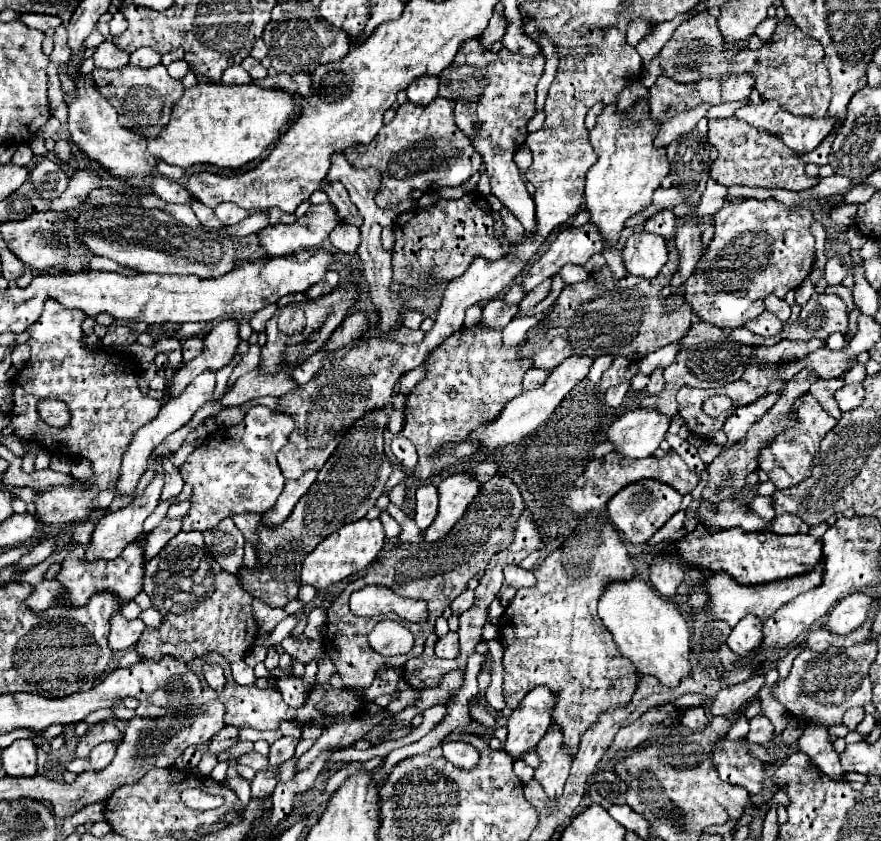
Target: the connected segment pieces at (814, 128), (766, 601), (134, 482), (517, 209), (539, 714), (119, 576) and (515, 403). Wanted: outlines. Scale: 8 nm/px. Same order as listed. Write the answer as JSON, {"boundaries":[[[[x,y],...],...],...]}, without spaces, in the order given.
{"boundaries":[[[[762,100],[760,104],[746,104],[734,116],[740,118],[740,120],[746,120],[748,124],[752,124],[760,130],[782,136],[784,144],[788,148],[796,150],[798,154],[806,154],[810,150],[816,150],[824,142],[824,138],[834,130],[834,124],[836,124],[836,118],[830,118],[830,116],[824,116],[824,118],[798,118],[798,116],[790,114],[788,110],[782,110],[782,106],[778,106],[778,102],[766,102],[766,100]]],[[[822,556],[822,562],[818,566],[814,566],[816,570],[810,570],[810,574],[800,574],[798,578],[784,578],[782,582],[768,582],[768,584],[758,584],[758,586],[742,586],[738,582],[734,582],[734,578],[730,578],[730,574],[714,574],[714,578],[706,580],[706,588],[710,594],[710,614],[714,618],[726,620],[732,628],[748,614],[758,616],[762,622],[766,622],[766,618],[770,618],[780,606],[788,604],[792,598],[796,598],[798,594],[804,594],[808,590],[812,590],[814,586],[820,586],[822,582],[822,572],[824,572],[824,560],[826,556]]],[[[204,372],[204,374],[200,374],[178,398],[174,398],[174,400],[170,400],[170,402],[166,402],[164,406],[162,406],[162,410],[160,410],[160,414],[150,422],[150,424],[146,424],[146,426],[142,426],[136,434],[134,434],[134,438],[132,438],[132,442],[130,442],[130,446],[128,446],[128,450],[126,450],[126,456],[124,456],[124,460],[122,460],[122,466],[120,466],[120,474],[118,474],[118,484],[116,484],[116,496],[132,496],[134,492],[136,492],[136,486],[138,486],[138,480],[142,478],[142,474],[146,472],[146,466],[148,466],[148,458],[150,458],[150,454],[152,454],[152,450],[168,436],[168,434],[172,434],[172,432],[176,432],[176,430],[180,430],[192,416],[194,416],[194,412],[202,406],[202,404],[206,404],[206,402],[210,402],[212,400],[212,394],[214,394],[214,386],[216,386],[216,380],[214,380],[214,372]]],[[[474,140],[472,144],[484,156],[492,194],[504,206],[508,206],[508,210],[522,222],[524,230],[530,234],[536,226],[534,200],[526,192],[526,184],[522,182],[520,170],[514,162],[516,150],[498,150],[490,140]]],[[[536,686],[508,718],[508,738],[504,750],[512,758],[520,758],[524,752],[536,748],[552,724],[552,708],[556,696],[546,686]]],[[[132,542],[130,546],[126,546],[122,550],[122,554],[118,558],[110,560],[94,560],[94,562],[86,562],[86,544],[76,544],[66,558],[60,562],[60,572],[54,576],[62,588],[64,588],[64,596],[60,598],[60,604],[68,604],[70,608],[80,608],[86,606],[86,602],[100,592],[110,592],[118,598],[120,606],[124,606],[126,602],[134,600],[140,592],[142,592],[142,582],[144,582],[144,566],[146,566],[146,558],[144,558],[144,550],[142,550],[142,542]]],[[[570,356],[566,358],[560,366],[556,366],[548,380],[536,388],[536,390],[528,390],[522,396],[514,398],[500,414],[498,420],[478,428],[474,434],[482,440],[484,448],[500,448],[500,446],[508,446],[508,444],[516,444],[520,440],[526,438],[526,434],[534,432],[536,426],[542,426],[542,422],[546,422],[546,418],[550,418],[554,406],[558,406],[558,402],[562,402],[562,394],[568,394],[570,390],[574,390],[574,386],[578,386],[580,380],[584,380],[588,376],[588,370],[592,366],[592,358],[586,356]]]]}

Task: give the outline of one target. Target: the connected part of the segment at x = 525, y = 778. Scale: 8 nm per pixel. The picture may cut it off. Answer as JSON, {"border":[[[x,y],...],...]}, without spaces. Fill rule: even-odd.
{"border":[[[516,760],[514,762],[514,774],[522,780],[522,782],[530,782],[534,776],[534,770],[524,762],[524,760]]]}

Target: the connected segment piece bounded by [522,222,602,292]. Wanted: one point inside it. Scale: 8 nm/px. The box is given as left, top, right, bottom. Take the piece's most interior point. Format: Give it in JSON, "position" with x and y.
{"position":[576,245]}

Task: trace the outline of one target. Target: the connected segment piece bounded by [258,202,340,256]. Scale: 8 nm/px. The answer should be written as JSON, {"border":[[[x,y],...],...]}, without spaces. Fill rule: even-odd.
{"border":[[[332,202],[312,206],[306,216],[294,224],[276,224],[258,232],[260,246],[268,256],[288,256],[300,250],[318,248],[334,226],[340,224],[338,212]]]}

